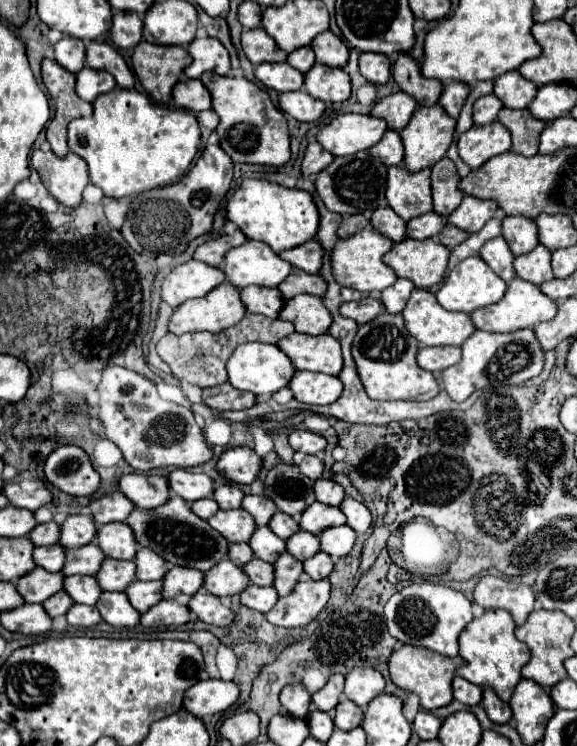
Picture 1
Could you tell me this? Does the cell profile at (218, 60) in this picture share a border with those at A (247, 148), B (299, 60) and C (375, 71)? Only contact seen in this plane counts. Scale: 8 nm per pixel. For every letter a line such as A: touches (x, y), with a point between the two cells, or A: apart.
A: touches (214, 72)
B: apart
C: apart

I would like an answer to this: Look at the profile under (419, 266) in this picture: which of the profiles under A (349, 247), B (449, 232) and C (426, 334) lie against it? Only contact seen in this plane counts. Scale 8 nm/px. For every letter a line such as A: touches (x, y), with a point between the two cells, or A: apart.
A: touches (388, 265)
B: touches (443, 244)
C: touches (423, 288)

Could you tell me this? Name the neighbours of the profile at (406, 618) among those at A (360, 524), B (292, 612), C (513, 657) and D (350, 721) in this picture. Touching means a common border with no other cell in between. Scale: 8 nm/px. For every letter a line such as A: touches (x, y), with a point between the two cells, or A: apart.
A: apart
B: apart
C: touches (458, 636)
D: apart

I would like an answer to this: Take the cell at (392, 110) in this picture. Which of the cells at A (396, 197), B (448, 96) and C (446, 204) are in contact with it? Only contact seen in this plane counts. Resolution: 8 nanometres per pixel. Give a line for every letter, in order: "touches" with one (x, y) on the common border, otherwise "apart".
A: apart
B: apart
C: apart

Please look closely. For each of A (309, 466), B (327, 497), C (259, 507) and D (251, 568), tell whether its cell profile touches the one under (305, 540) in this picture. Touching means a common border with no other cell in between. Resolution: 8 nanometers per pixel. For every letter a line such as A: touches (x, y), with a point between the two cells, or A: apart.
A: apart
B: apart
C: apart
D: apart

